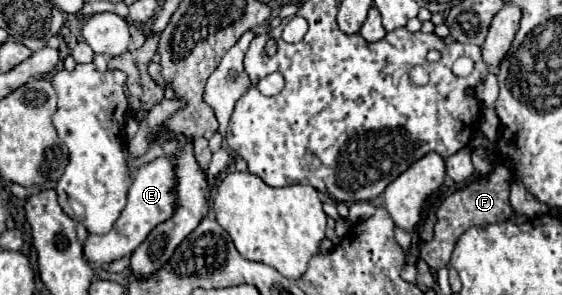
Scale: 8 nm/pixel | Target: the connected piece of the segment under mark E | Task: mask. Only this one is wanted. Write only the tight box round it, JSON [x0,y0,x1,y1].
[85,158,175,264]

